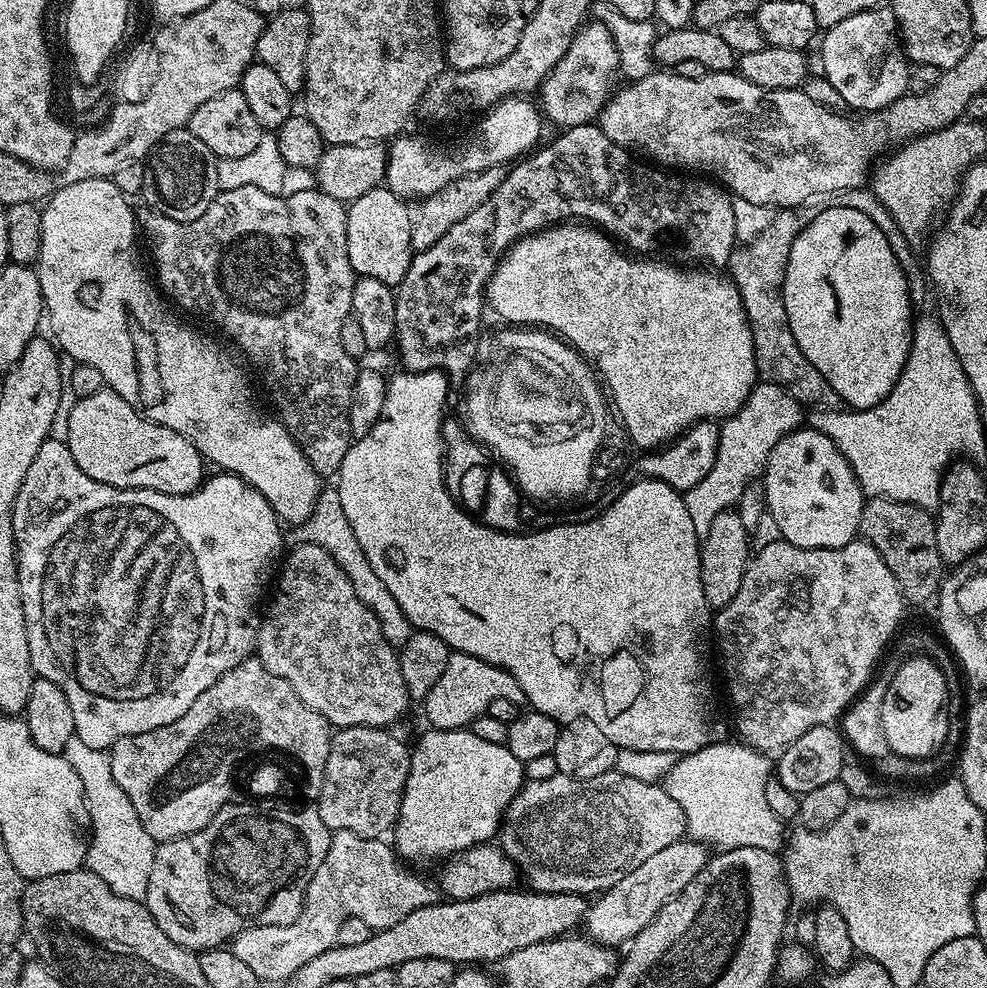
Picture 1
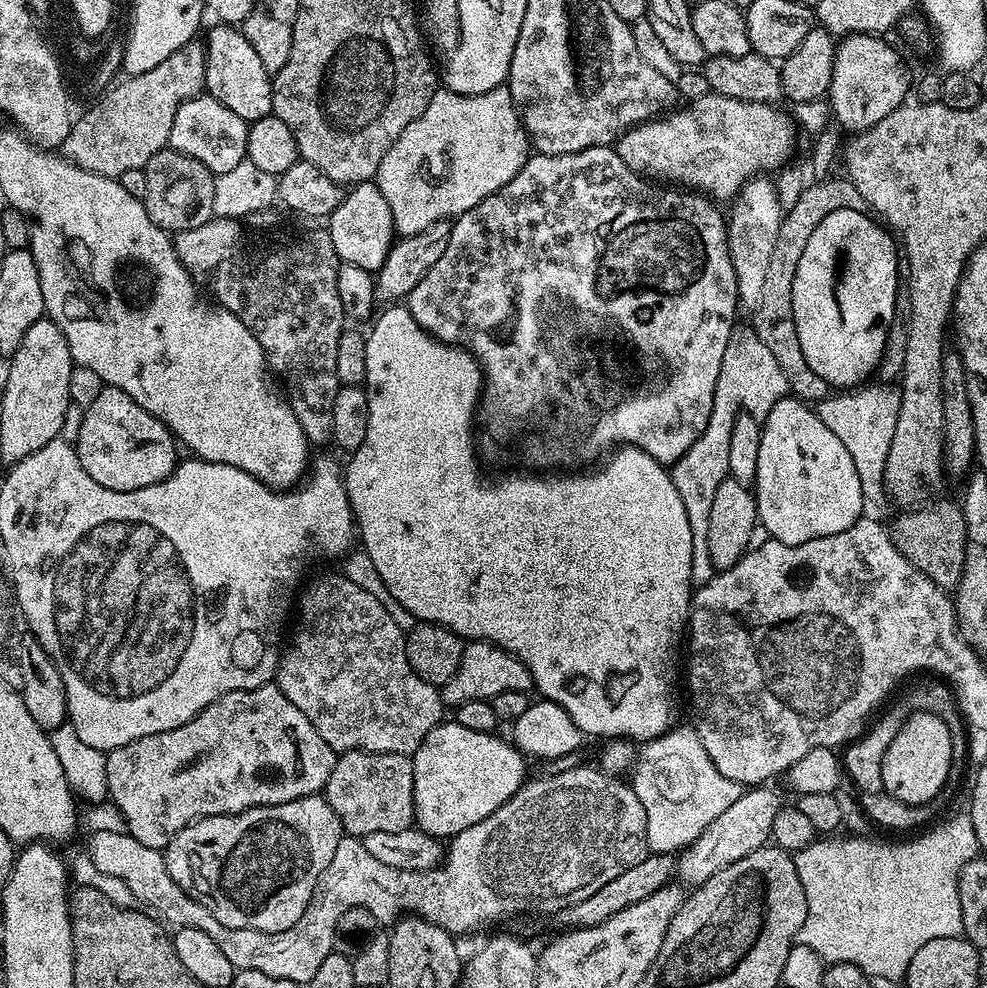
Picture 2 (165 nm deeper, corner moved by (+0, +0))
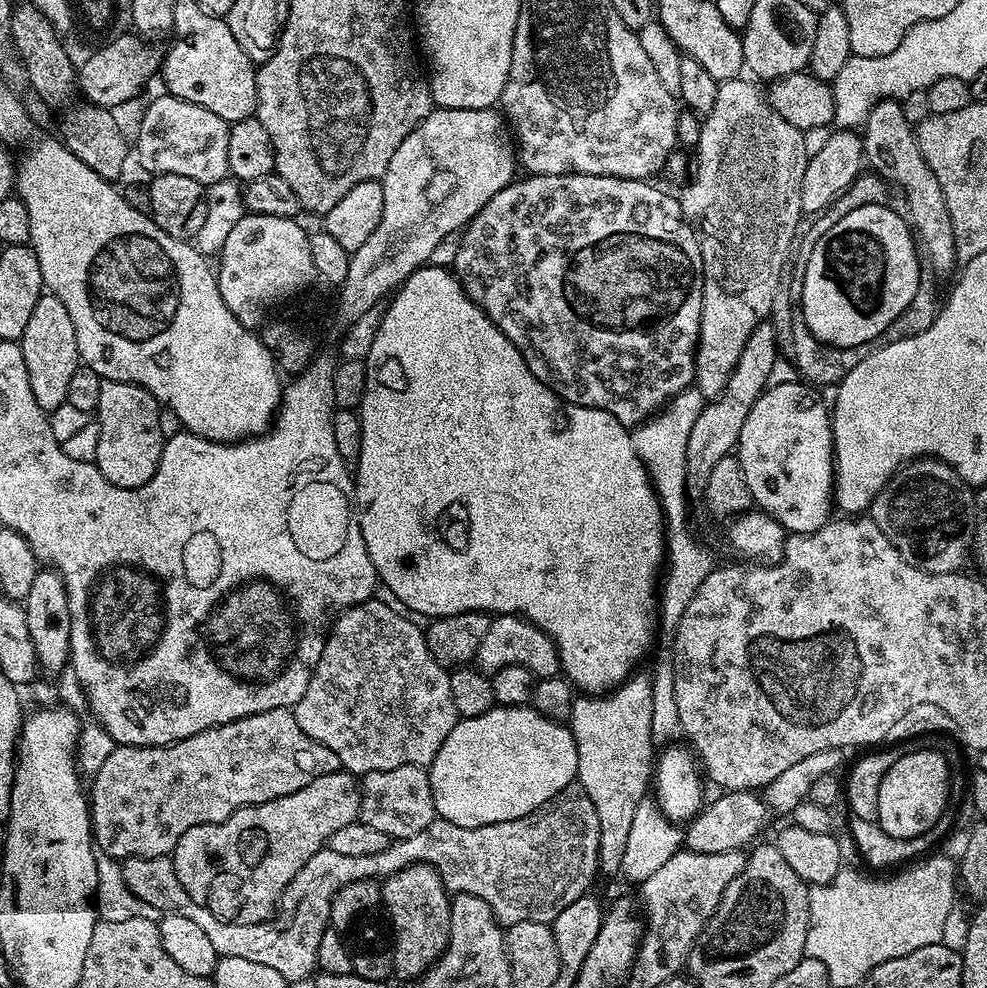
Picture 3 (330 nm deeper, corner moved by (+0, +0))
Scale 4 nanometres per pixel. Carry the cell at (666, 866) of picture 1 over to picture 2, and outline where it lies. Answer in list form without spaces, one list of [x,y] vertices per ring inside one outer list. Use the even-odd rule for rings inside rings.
[[[752,786],[744,790],[736,802],[702,830],[697,840],[679,853],[675,871],[679,883],[699,886],[706,878],[714,878],[718,870],[726,870],[730,862],[738,862],[738,858],[746,858],[746,854],[765,847],[772,840],[774,817],[781,807],[782,800],[772,786]]]

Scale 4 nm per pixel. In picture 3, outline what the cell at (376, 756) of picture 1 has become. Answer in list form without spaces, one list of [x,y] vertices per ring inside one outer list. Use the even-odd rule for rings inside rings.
[[[394,766],[394,770],[374,770],[363,773],[358,784],[360,790],[359,823],[382,830],[392,840],[405,840],[410,834],[418,834],[438,819],[434,806],[434,794],[430,790],[428,768],[418,766]]]

